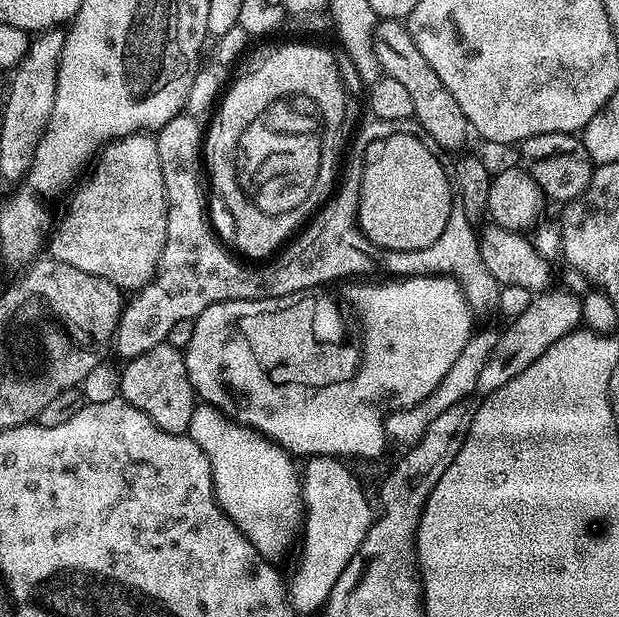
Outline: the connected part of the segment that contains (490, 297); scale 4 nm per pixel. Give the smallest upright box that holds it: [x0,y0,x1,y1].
[416,206,502,317]

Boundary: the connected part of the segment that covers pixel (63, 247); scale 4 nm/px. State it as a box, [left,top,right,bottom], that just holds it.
[50,135,168,290]

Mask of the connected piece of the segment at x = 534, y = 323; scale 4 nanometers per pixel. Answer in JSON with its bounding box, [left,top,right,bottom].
[475,290,581,394]

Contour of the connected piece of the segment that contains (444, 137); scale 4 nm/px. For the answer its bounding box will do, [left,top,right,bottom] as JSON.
[372,19,470,152]

